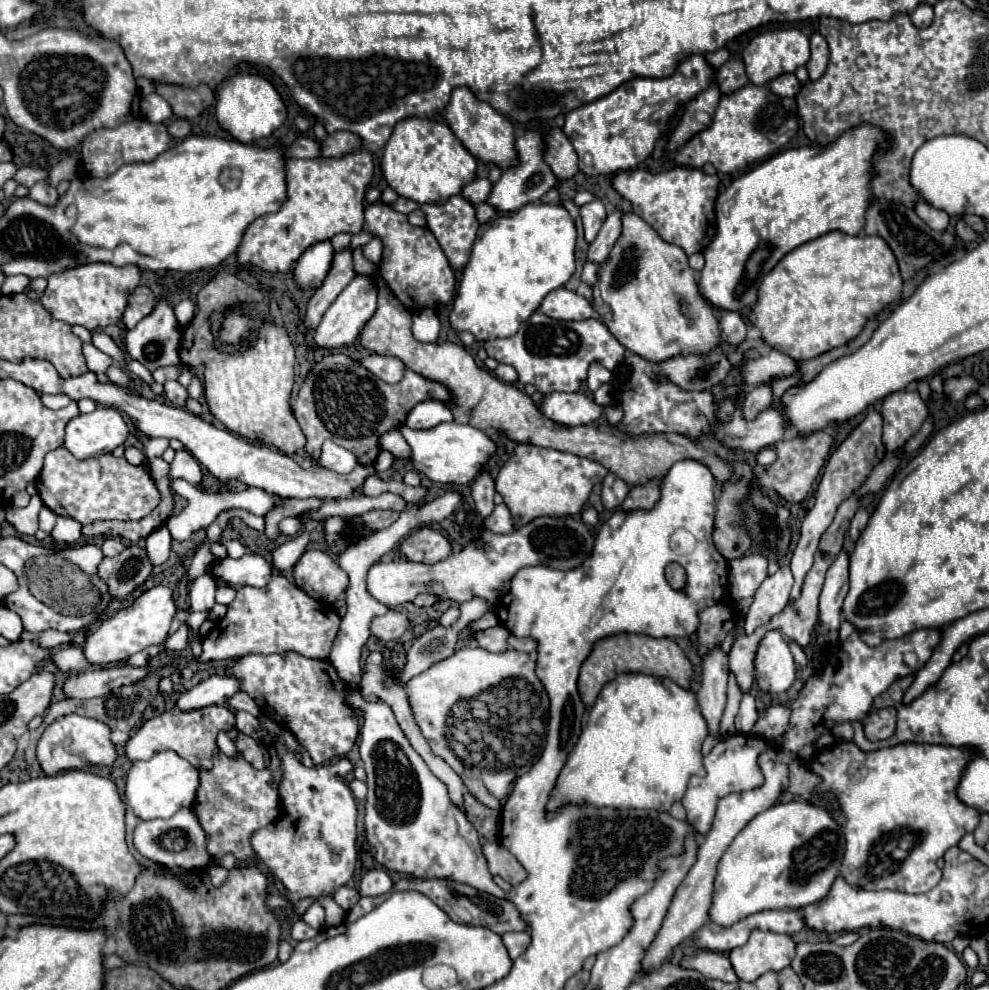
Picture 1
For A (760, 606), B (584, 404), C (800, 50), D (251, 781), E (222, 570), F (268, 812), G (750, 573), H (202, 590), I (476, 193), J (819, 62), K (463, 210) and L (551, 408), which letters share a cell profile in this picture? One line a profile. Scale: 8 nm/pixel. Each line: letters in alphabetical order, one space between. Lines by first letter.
A
B L
C
D F
E
G
H
I
J
K

